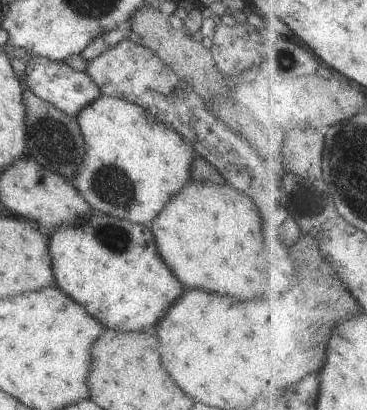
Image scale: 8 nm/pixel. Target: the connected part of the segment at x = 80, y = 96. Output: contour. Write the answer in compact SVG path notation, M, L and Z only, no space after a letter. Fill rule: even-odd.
M30 57L25 72L21 76L23 88L28 89L44 101L55 105L65 114L76 118L76 114L90 102L101 96L99 87L85 71L77 71L63 61L54 61L45 57Z

